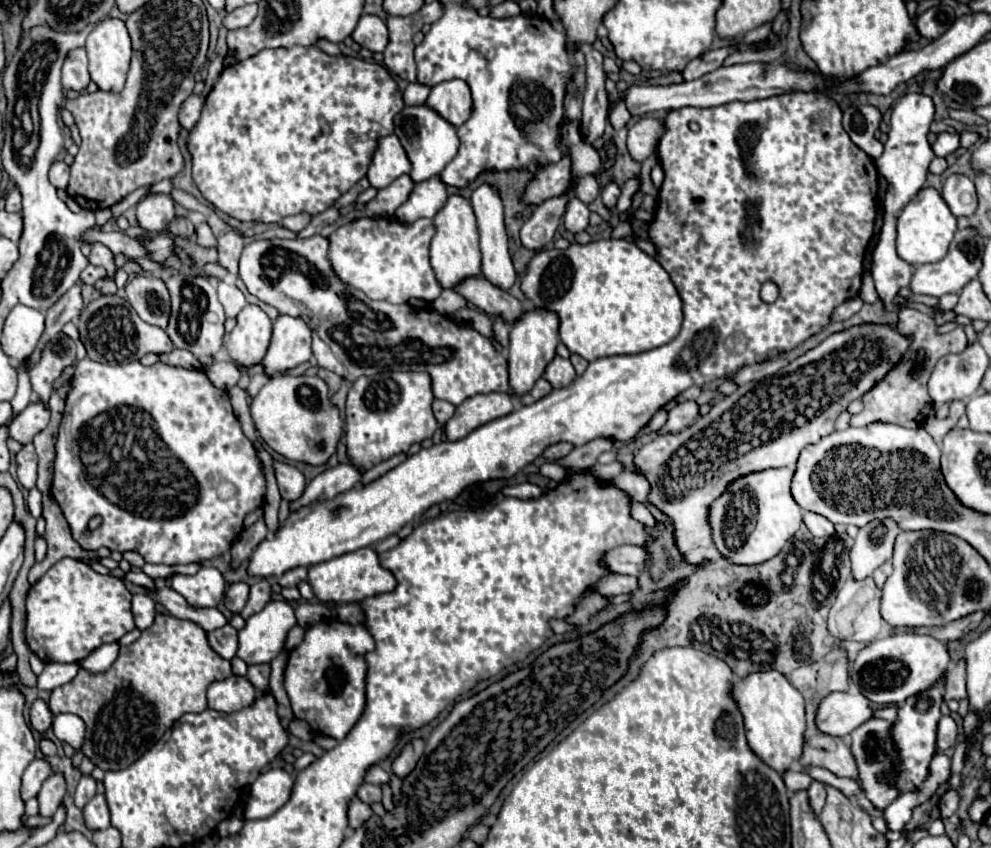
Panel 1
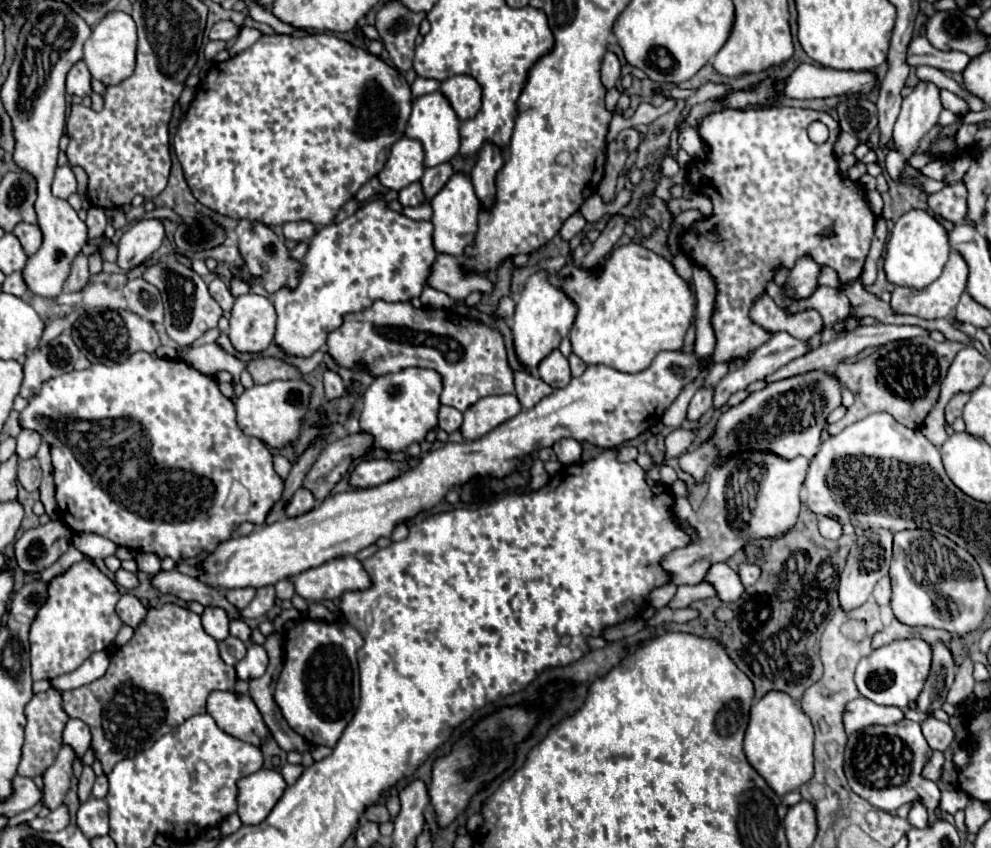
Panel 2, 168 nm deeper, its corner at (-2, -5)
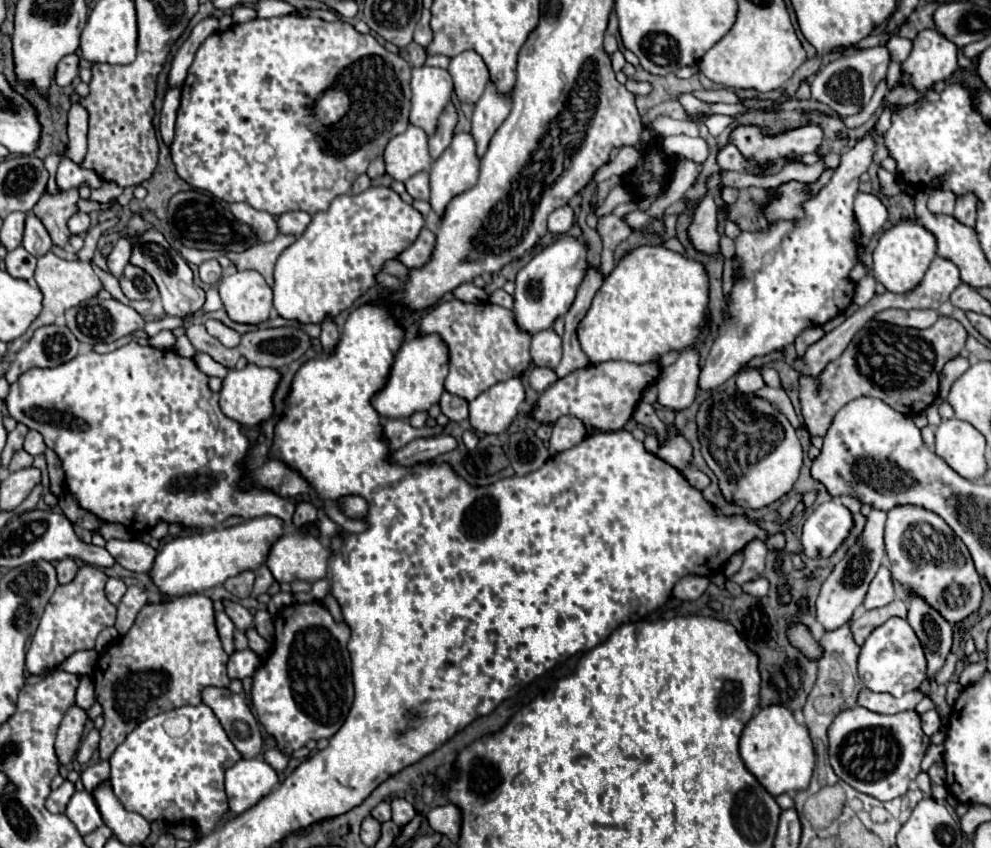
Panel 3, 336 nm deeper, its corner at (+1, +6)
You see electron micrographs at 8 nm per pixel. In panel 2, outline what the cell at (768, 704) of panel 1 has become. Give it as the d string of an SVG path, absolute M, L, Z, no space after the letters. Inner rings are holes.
M768 692L750 710L750 722L744 738L744 752L750 766L766 780L766 784L778 794L798 790L814 776L812 756L814 728L804 710L784 692Z

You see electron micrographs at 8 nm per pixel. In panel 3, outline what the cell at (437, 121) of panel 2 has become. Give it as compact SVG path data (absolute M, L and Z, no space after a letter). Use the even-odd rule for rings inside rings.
M415 67L411 77L411 115L409 123L421 127L427 137L437 131L439 117L451 103L453 81L445 69L435 67Z

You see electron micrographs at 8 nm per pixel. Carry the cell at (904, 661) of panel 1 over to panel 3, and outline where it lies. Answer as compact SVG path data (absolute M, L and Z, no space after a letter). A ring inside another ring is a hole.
M893 617L885 625L877 627L869 639L861 647L861 679L867 689L875 693L889 693L893 697L901 697L907 691L919 689L919 685L927 679L927 663L923 655L923 647L913 633L911 625L905 619Z

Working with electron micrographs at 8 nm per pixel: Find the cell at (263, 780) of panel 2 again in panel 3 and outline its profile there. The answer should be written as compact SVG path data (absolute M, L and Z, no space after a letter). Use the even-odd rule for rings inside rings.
M241 759L225 773L225 791L229 807L243 813L265 797L279 783L277 771L265 759Z

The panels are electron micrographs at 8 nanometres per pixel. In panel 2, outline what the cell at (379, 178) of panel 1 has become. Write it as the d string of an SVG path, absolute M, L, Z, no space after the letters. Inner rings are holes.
M400 138L388 156L386 166L380 170L378 178L382 186L390 190L402 190L412 182L418 182L424 174L424 148L420 140Z

